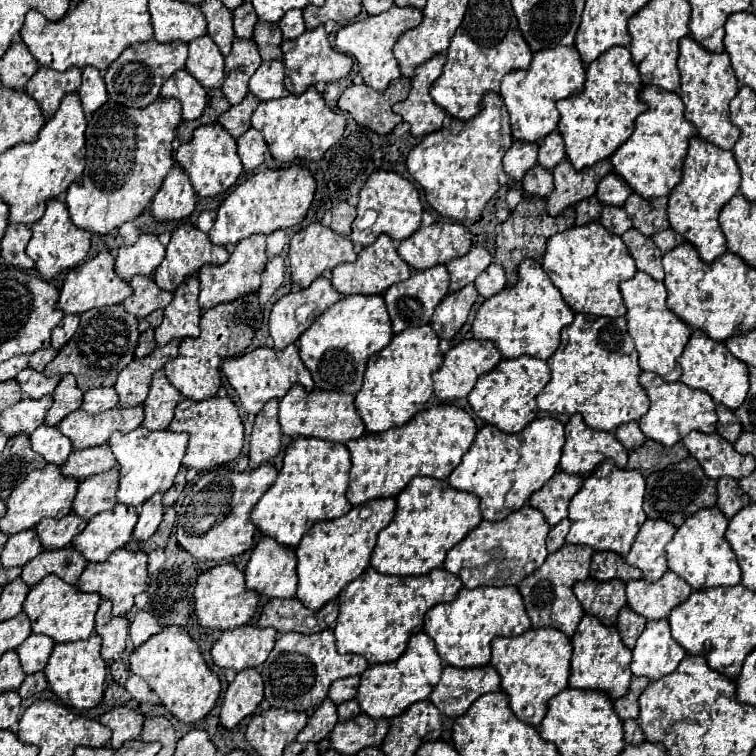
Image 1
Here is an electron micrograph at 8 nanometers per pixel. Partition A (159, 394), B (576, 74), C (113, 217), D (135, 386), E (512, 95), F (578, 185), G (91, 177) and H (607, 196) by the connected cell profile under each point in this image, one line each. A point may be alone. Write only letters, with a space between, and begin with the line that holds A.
A
B E
C G
D
F
H

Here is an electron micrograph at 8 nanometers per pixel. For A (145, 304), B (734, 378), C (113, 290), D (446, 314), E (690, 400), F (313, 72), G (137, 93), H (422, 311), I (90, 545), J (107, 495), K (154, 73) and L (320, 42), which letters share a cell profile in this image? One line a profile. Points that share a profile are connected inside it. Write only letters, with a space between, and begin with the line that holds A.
A
B
C
D
E
F L
G K
H
I
J

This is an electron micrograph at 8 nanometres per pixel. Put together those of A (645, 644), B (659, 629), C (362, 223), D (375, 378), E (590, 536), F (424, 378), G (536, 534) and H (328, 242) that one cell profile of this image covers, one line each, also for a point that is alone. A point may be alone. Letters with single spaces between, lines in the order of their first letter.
A B
C
D F
E
G
H

